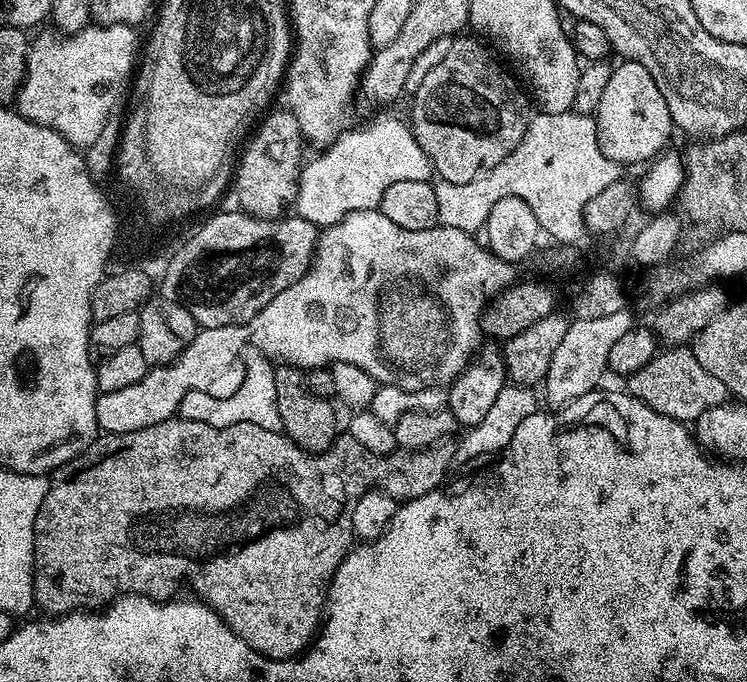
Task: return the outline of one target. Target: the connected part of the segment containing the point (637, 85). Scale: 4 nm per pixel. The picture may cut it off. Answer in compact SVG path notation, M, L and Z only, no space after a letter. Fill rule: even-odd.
M625 59L619 63L613 67L610 82L606 82L606 90L602 93L602 102L598 102L598 110L594 113L598 144L602 146L602 154L616 164L643 165L669 147L668 139L674 133L670 106L666 106L666 98L662 98L662 90L658 90L658 82L650 78L646 66Z

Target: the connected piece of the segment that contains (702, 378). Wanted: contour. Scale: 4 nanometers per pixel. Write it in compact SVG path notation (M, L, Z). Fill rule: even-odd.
M672 346L667 350L657 351L654 359L646 362L642 370L627 377L626 391L635 400L641 400L650 410L662 414L666 418L674 418L681 422L694 422L706 410L725 403L730 393L702 362L693 354L691 347Z

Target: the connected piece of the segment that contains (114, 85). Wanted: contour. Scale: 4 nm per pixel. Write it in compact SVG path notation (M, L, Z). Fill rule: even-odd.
M92 22L75 35L60 38L64 40L57 44L55 31L39 32L28 45L24 80L16 94L15 107L27 120L54 129L73 146L90 145L102 134L102 126L113 119L112 111L124 96L124 87L136 64L137 29L131 24Z

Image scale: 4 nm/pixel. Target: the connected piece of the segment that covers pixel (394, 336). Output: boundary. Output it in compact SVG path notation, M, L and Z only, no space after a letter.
M379 210L351 212L349 216L342 217L336 224L327 225L319 233L316 242L316 254L312 258L311 266L308 267L308 273L298 282L286 286L286 290L282 290L282 294L278 294L273 300L266 302L266 306L262 306L260 313L253 320L249 320L246 327L235 324L234 326L222 326L221 328L200 328L196 333L194 342L190 342L190 346L186 346L186 350L182 350L182 354L173 364L161 364L149 367L148 373L141 380L134 382L130 386L122 386L122 390L100 392L96 397L96 427L104 434L110 432L114 434L126 434L127 432L142 430L155 424L161 424L164 420L173 419L180 411L182 398L186 398L186 394L190 390L212 392L215 389L216 379L231 366L232 359L243 350L248 336L252 339L252 344L256 347L253 349L257 353L263 354L273 361L290 364L293 368L301 370L327 368L334 364L350 362L354 366L362 366L362 370L366 370L366 374L370 374L370 378L374 378L377 385L380 386L393 384L395 388L401 388L407 392L427 392L439 389L441 386L451 385L452 381L457 380L460 377L460 373L472 363L478 349L481 347L482 329L480 318L484 315L484 309L501 292L512 287L518 280L515 272L517 269L512 262L503 261L502 258L496 256L481 241L480 245L476 239L477 237L471 232L463 232L457 228L446 228L443 226L437 226L430 230L406 230L402 226L398 226L397 223L392 222L386 214Z

